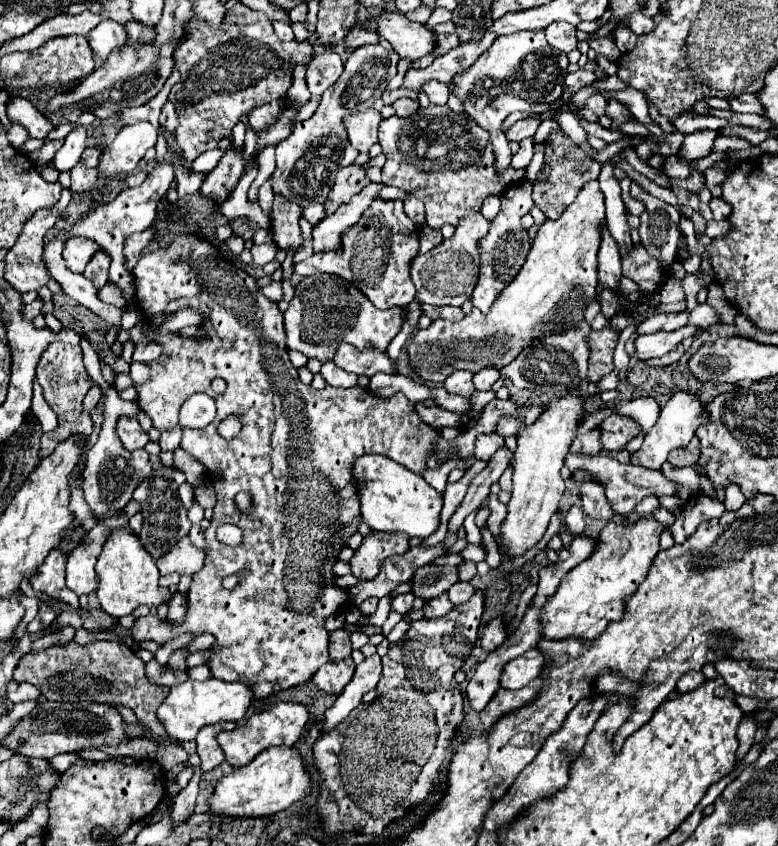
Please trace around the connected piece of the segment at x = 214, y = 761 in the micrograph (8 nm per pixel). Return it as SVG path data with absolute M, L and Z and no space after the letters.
M220 722L220 724L212 724L212 726L204 726L200 728L198 736L196 736L196 744L198 744L198 756L202 760L202 770L208 772L212 768L216 768L222 760L224 760L224 754L222 754L222 748L220 744L216 742L216 736L224 730L232 730L236 728L238 724L236 722Z

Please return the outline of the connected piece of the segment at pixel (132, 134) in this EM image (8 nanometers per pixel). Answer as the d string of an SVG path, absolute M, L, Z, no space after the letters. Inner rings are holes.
M150 122L124 126L114 142L104 150L100 158L100 170L106 176L114 176L118 172L132 172L142 160L144 152L156 146L156 140L158 128L154 128Z

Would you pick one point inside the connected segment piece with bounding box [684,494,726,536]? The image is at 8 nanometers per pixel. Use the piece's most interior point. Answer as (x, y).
(700, 508)

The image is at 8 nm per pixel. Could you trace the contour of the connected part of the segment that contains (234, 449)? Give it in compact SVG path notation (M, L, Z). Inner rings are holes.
M188 236L188 240L174 240L166 250L142 256L132 274L136 286L136 304L146 312L150 324L160 324L168 314L186 306L192 306L206 316L206 336L160 340L164 352L170 354L170 362L166 366L150 362L150 382L136 388L138 406L152 418L154 428L158 430L176 428L180 406L196 392L206 392L216 400L218 406L216 420L206 428L182 428L180 444L182 450L186 450L206 468L218 498L212 526L208 526L204 532L210 552L206 554L204 568L192 576L190 592L186 594L188 608L184 622L176 624L160 620L158 614L148 614L134 622L132 638L138 644L148 640L168 644L180 634L198 636L208 632L216 638L210 646L210 658L206 662L212 676L226 682L242 682L252 690L256 700L264 700L270 694L308 682L314 672L328 662L328 630L324 628L324 620L350 604L348 590L336 586L334 580L338 576L332 568L338 562L342 548L346 548L348 538L356 534L358 524L362 522L358 488L352 480L352 464L356 458L362 454L384 454L414 474L422 474L426 470L426 460L430 456L438 456L442 462L448 462L448 450L458 450L460 458L472 458L476 438L480 434L496 432L496 426L504 416L516 414L516 406L508 408L508 412L498 410L496 402L500 400L494 398L484 406L480 418L474 424L462 428L460 434L448 442L440 430L422 422L414 410L414 404L402 392L394 394L392 398L378 398L368 388L360 386L326 386L324 390L314 390L302 384L298 370L288 360L286 334L278 304L262 296L250 274L236 268L230 260L220 256L214 246L198 240L196 236ZM216 376L224 378L228 384L224 394L214 394L210 388L210 382ZM228 412L242 420L242 432L232 440L224 440L218 434L218 424L228 416ZM240 490L250 492L256 500L256 508L250 514L242 514L234 508L234 496ZM226 522L238 524L244 530L244 540L238 548L224 546L216 538L216 528ZM238 570L244 570L242 582L236 588L226 590L222 580Z

